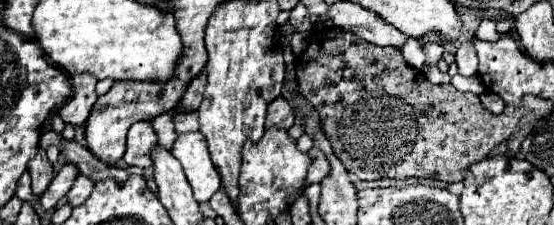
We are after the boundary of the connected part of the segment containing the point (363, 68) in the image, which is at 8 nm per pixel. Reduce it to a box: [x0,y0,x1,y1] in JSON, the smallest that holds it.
[296,29,524,183]

